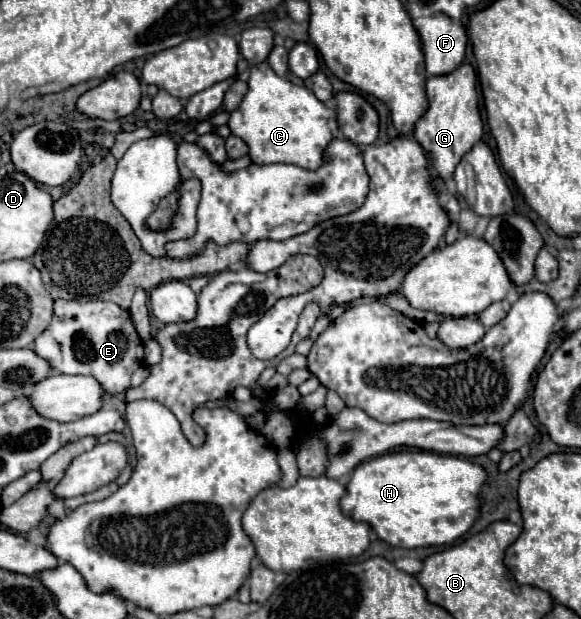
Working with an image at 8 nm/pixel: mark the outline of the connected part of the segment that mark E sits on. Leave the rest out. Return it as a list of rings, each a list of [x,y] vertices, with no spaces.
[[[54,301],[54,315],[50,325],[34,339],[34,351],[38,357],[46,359],[56,373],[66,375],[90,375],[94,377],[106,395],[118,395],[124,393],[130,387],[130,377],[136,371],[136,367],[142,365],[144,359],[144,347],[136,333],[136,327],[130,319],[130,313],[110,301]]]

